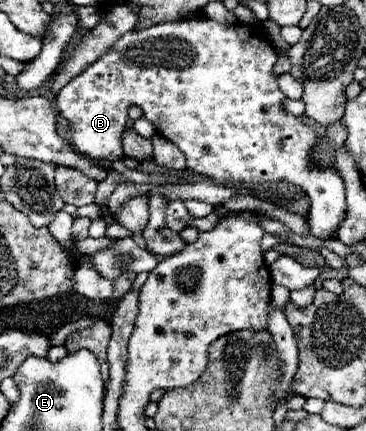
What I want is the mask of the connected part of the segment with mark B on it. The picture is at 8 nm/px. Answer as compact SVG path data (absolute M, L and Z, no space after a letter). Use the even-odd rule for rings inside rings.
M187 18L187 20L163 22L163 24L155 24L151 28L145 28L141 32L127 32L127 34L123 34L103 58L99 58L95 64L91 64L83 74L79 74L77 78L73 78L59 92L59 96L55 98L55 104L57 104L59 114L71 126L71 132L73 132L71 144L75 146L75 150L81 152L81 154L87 154L91 158L101 158L101 160L123 158L121 132L123 132L123 128L127 124L127 108L131 104L137 104L137 106L141 106L141 110L147 116L147 120L151 120L155 124L157 132L163 134L167 140L171 140L185 154L187 168L189 170L193 170L197 174L209 174L209 178L213 178L217 184L263 184L263 182L273 182L273 180L289 180L289 182L301 186L307 192L307 196L311 198L311 202L313 202L313 208L309 210L311 234L315 238L319 238L321 242L327 242L327 240L331 240L337 234L337 228L339 228L341 220L345 218L345 184L343 184L343 178L341 178L339 170L335 170L335 168L315 168L311 164L311 148L315 144L315 128L303 124L299 118L287 114L281 108L281 100L285 96L279 90L277 78L271 72L273 66L275 66L275 62L277 62L277 54L273 50L273 44L267 40L267 34L265 34L265 30L263 30L261 24L259 26L253 26L253 30L251 30L251 26L245 26L245 24L243 26L241 24L237 24L237 26L225 26L225 24L215 22L215 20L209 20L209 18Z

